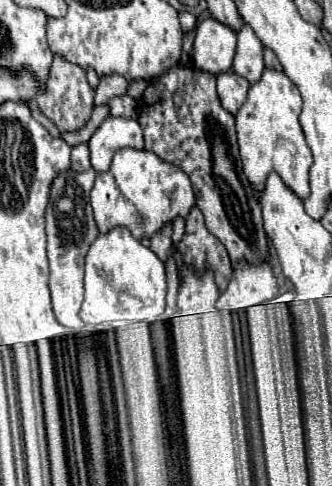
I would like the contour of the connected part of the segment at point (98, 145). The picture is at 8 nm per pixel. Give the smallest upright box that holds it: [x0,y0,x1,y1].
[89,116,143,172]

